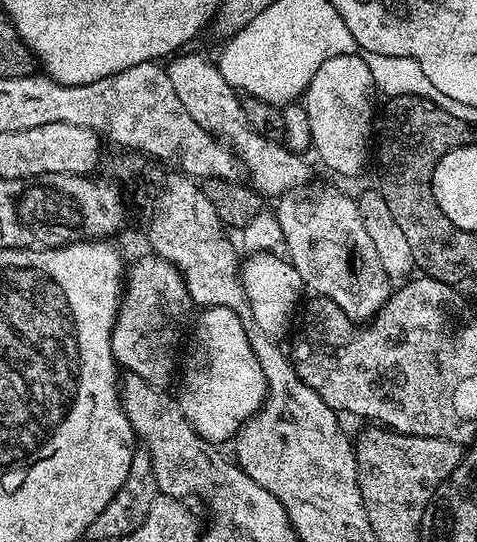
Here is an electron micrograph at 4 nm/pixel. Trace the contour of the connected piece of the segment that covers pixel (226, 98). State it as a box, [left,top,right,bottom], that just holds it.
[165,50,310,198]

